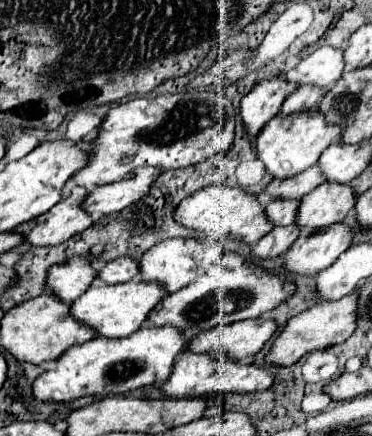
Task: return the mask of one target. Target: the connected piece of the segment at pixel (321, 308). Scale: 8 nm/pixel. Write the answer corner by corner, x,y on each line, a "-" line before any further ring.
348,294
346,298
342,298
338,302
324,302
324,304
312,306
310,310
304,310
302,314
288,320
284,330
272,342
272,350
264,358
266,364
278,366
278,368
292,366
302,356
310,354
310,352
324,350
324,348
330,348
334,344
344,342
346,338
350,338
350,334
356,328
356,314
354,312
356,312
356,296
354,294

